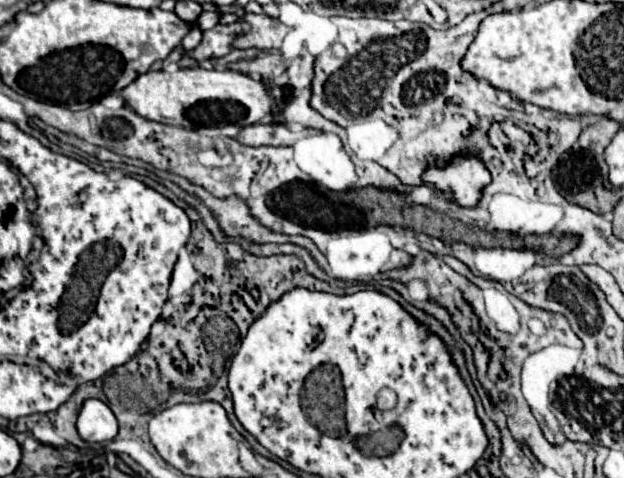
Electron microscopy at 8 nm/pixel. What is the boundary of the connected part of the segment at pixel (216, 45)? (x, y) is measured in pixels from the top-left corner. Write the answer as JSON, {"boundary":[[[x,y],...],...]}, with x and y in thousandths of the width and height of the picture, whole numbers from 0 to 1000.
{"boundary":[[[378,48],[346,52],[327,69],[321,94],[304,115],[317,128],[337,123],[337,119],[356,119],[372,103],[372,86],[375,86],[375,73],[381,73],[381,65],[388,65],[388,61]]]}

